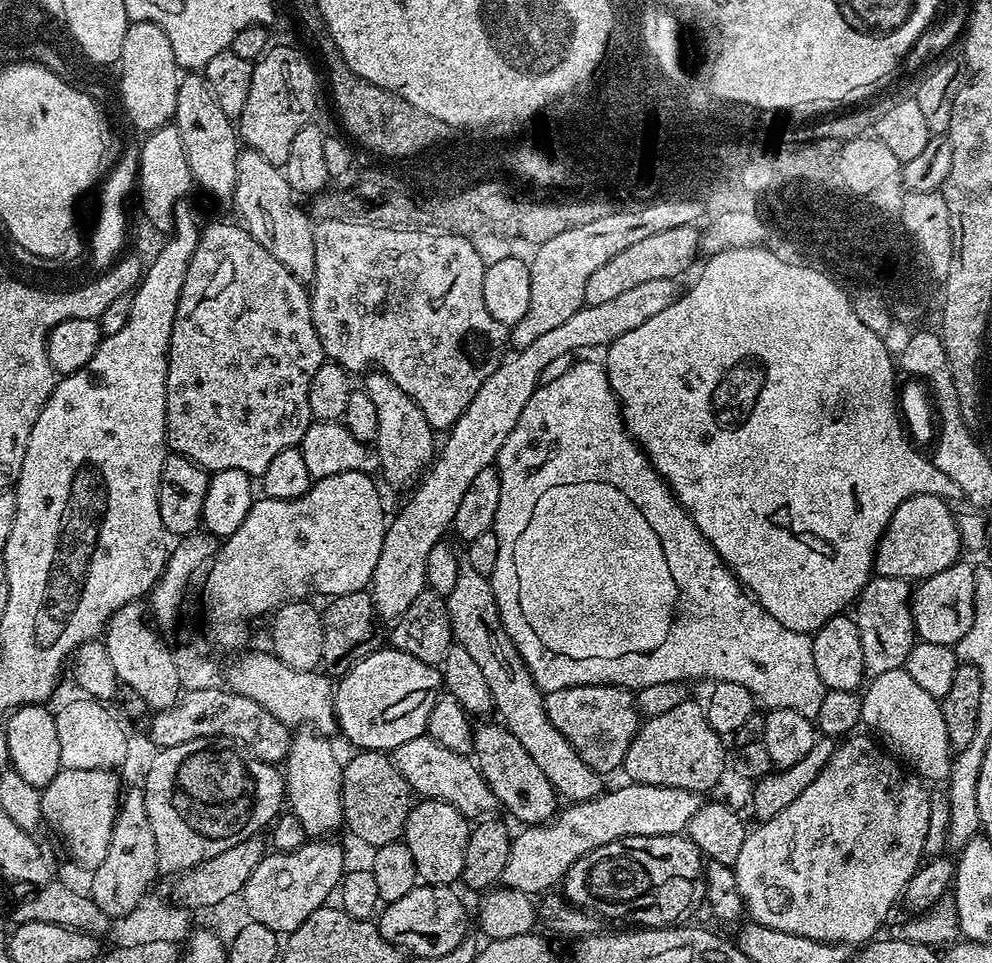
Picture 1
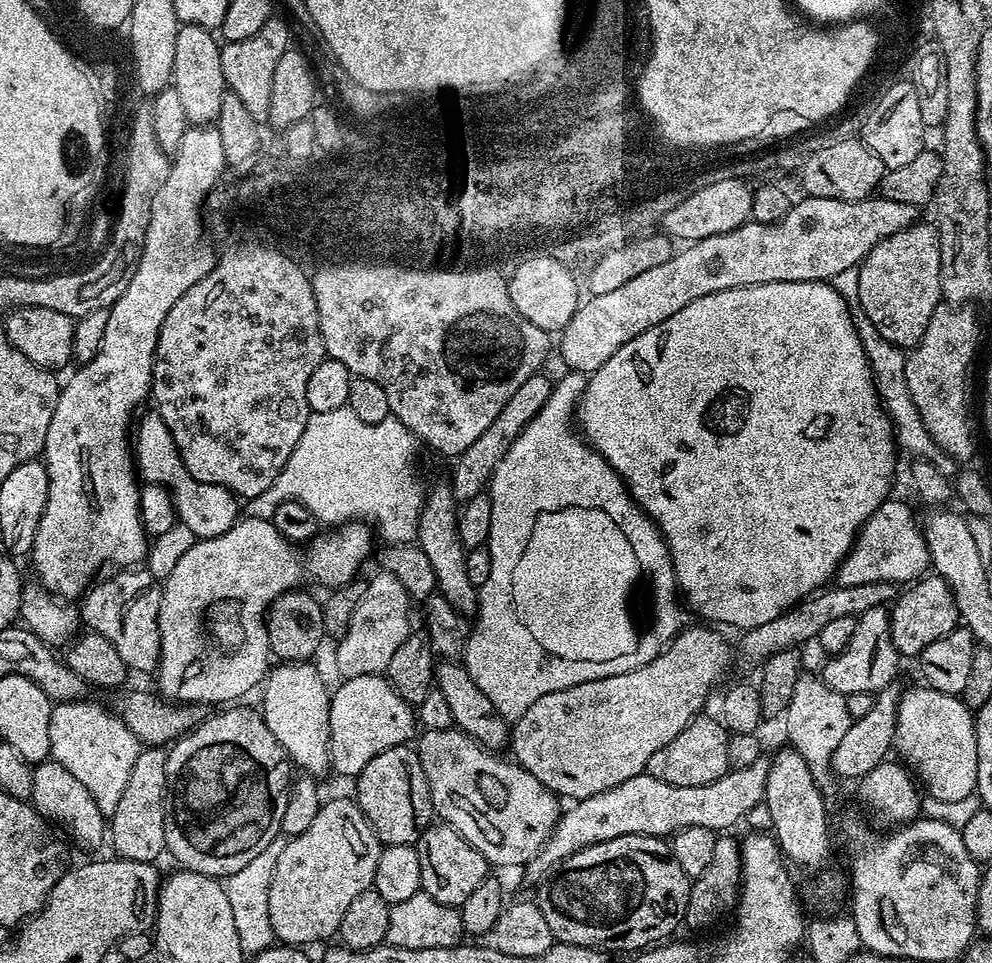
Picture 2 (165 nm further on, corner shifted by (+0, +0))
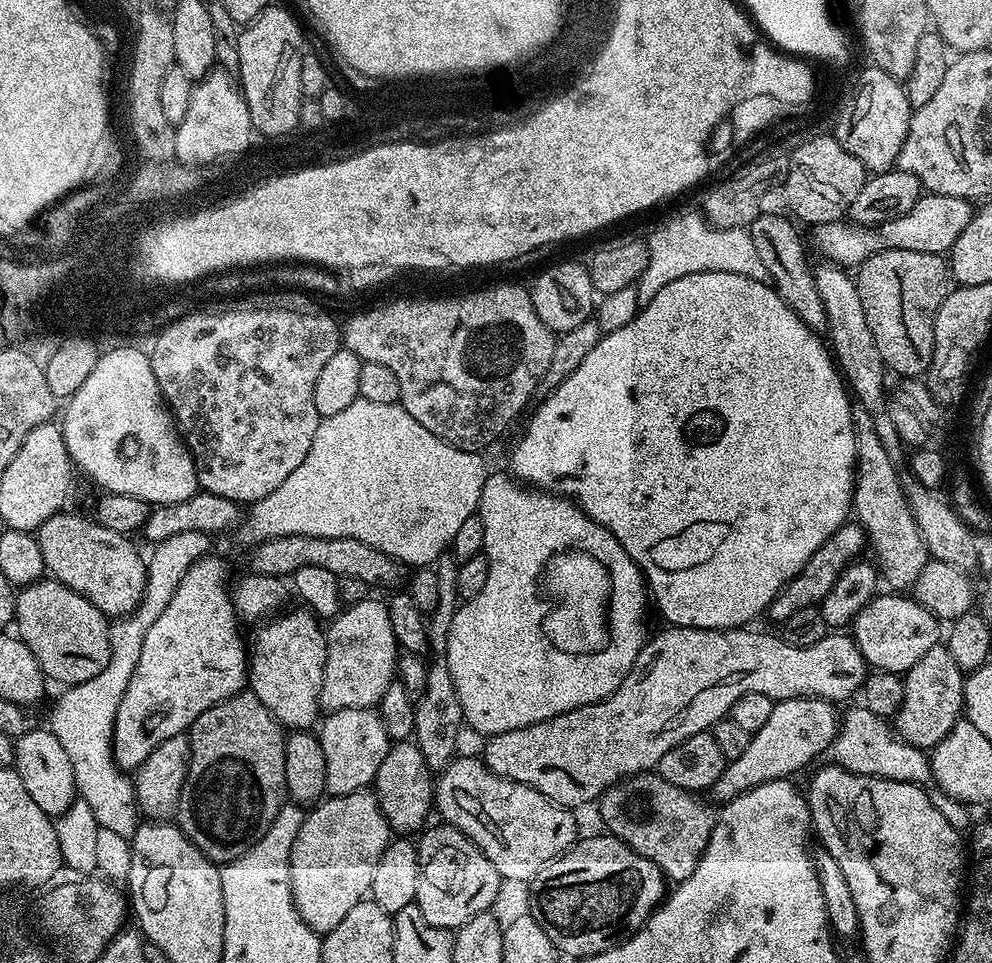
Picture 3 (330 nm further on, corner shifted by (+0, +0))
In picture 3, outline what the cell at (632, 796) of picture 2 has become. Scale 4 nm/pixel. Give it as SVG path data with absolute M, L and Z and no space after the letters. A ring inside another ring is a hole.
M803 696L802 698L794 698L793 700L777 700L772 705L770 710L770 718L766 722L766 726L762 726L762 730L758 730L754 733L750 746L746 746L746 751L743 752L740 757L736 760L727 761L726 767L723 774L718 778L718 782L714 787L710 789L711 795L716 795L720 802L727 802L732 800L735 796L741 796L746 790L750 790L754 786L762 786L766 782L774 782L775 780L786 780L792 777L795 777L795 772L800 772L812 759L815 758L819 752L824 751L824 753L831 749L832 739L836 736L836 729L838 727L838 712L836 716L837 705L835 703L829 702L827 700L816 700L812 696Z

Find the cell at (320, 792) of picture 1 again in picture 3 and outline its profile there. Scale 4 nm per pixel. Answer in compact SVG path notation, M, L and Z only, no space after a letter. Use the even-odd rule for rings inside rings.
M285 611L261 623L255 629L256 637L250 640L248 652L247 683L251 692L266 706L266 710L270 710L272 717L288 730L311 729L311 724L317 723L322 712L320 691L326 666L328 637L321 621L313 613L299 611Z

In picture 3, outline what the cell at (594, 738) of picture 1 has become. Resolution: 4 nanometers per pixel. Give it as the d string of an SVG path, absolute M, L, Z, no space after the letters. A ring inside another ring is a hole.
M668 626L663 630L665 632L658 633L653 640L652 637L645 639L642 650L638 654L630 674L626 674L622 686L618 686L618 690L614 690L614 694L610 694L605 700L575 708L566 714L558 714L546 722L538 722L525 728L487 737L485 744L488 745L485 746L484 753L482 753L485 766L502 778L513 780L538 790L546 798L550 798L556 804L562 805L563 808L576 810L579 804L588 804L591 800L593 803L612 784L617 784L618 781L624 780L628 776L637 776L639 772L653 771L656 763L662 758L662 754L666 754L666 750L674 750L674 746L686 742L686 738L690 738L699 732L707 732L720 720L725 719L731 713L734 702L738 702L738 698L742 698L742 694L747 692L750 694L766 694L766 698L770 698L773 702L777 700L793 700L803 696L812 696L816 700L841 702L840 700L846 699L847 696L855 697L859 693L860 684L870 671L868 663L862 658L855 640L848 634L829 634L810 646L799 648L793 644L787 644L779 635L771 636L768 632L751 632L753 629L748 626L743 628L674 628Z

